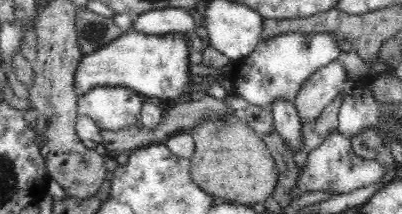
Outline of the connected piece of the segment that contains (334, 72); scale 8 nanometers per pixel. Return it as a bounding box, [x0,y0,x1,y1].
[294,60,347,123]

